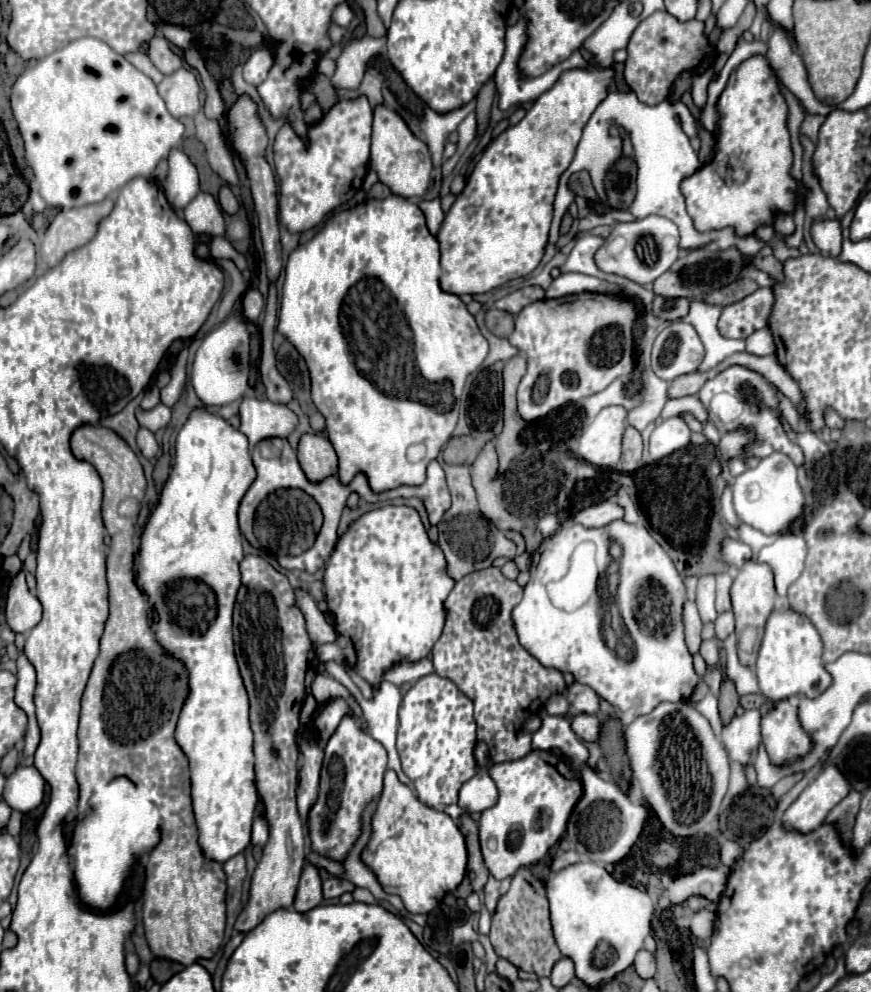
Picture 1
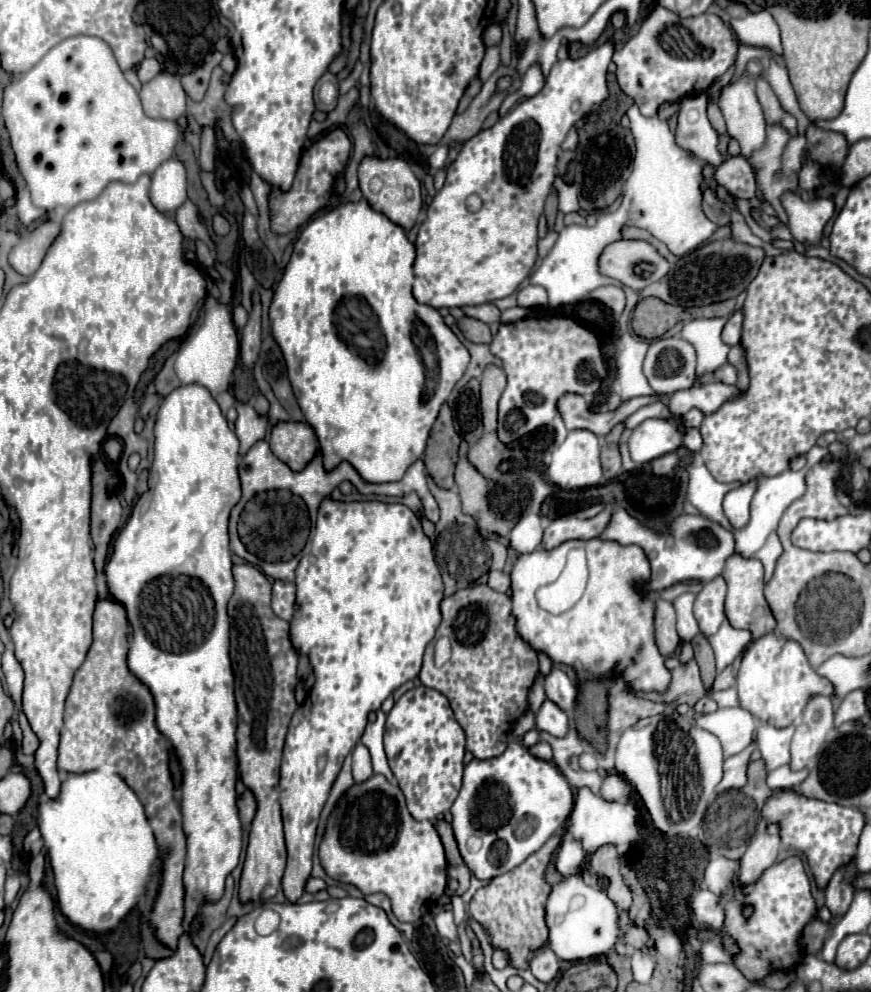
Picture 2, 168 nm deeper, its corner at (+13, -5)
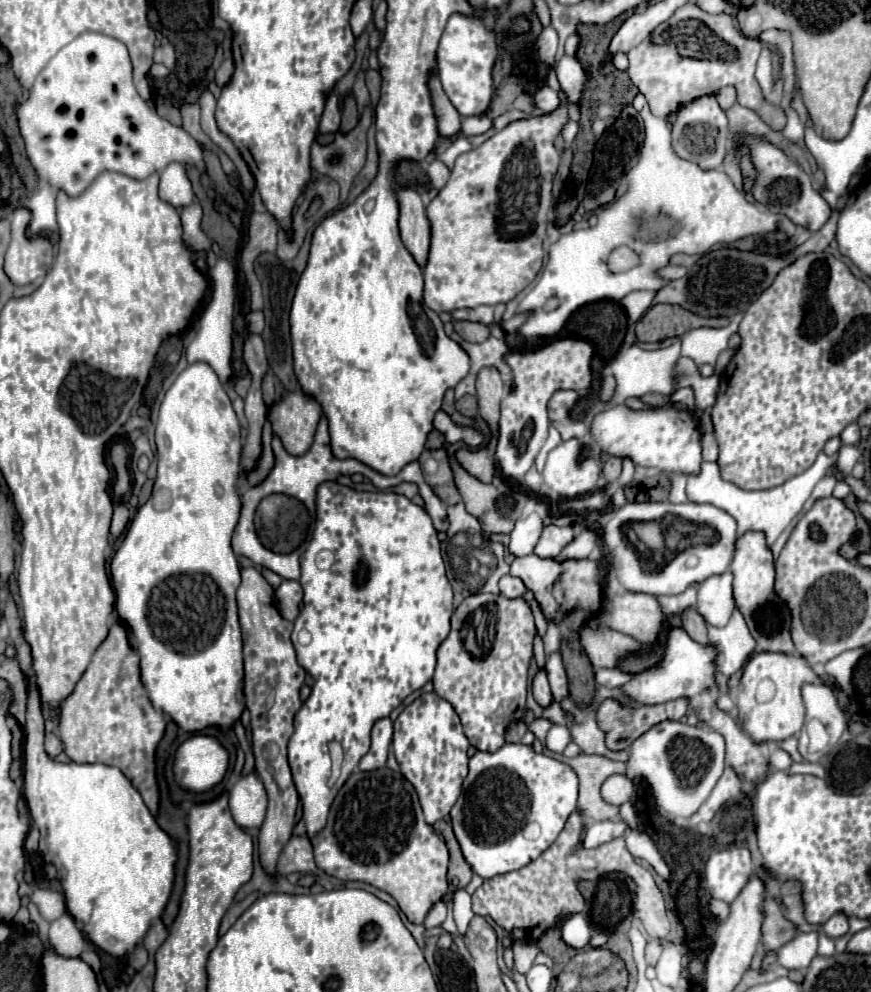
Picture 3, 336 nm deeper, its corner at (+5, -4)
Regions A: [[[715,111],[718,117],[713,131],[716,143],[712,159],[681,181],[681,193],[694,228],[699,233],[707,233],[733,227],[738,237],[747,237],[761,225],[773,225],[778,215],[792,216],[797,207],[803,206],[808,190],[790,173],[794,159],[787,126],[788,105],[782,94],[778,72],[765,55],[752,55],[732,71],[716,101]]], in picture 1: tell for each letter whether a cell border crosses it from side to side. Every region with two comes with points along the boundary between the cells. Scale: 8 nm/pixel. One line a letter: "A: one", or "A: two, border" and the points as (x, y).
A: one

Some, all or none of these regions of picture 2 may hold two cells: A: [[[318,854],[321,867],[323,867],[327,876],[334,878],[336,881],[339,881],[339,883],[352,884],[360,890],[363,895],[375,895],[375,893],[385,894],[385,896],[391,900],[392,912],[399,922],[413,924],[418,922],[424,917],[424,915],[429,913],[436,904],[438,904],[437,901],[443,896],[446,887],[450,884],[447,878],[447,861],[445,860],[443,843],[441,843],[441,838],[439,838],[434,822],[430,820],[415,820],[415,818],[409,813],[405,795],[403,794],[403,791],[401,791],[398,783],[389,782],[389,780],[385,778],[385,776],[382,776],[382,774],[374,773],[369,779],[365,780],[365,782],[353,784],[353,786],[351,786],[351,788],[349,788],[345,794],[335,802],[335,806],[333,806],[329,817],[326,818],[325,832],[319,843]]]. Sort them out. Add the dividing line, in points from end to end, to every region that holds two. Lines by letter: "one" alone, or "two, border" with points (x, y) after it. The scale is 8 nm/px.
A: one

